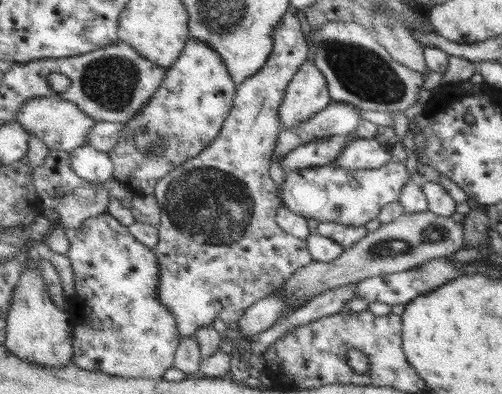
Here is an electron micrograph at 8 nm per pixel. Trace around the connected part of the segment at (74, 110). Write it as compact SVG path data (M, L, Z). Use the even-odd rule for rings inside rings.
M56 96L35 98L35 100L25 102L16 122L19 122L29 133L35 133L35 136L41 138L50 149L68 153L73 152L80 146L87 145L91 130L98 124L95 118L85 114L73 102L68 102L68 100Z

